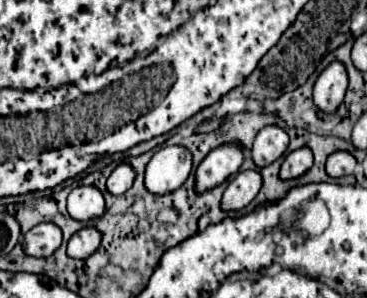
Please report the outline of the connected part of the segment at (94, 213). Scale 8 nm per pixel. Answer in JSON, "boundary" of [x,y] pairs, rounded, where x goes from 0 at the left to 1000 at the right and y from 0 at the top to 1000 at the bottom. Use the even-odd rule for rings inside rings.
{"boundary":[[[210,624],[183,664],[183,711],[221,745],[275,732],[286,711],[281,651],[259,624]]]}

